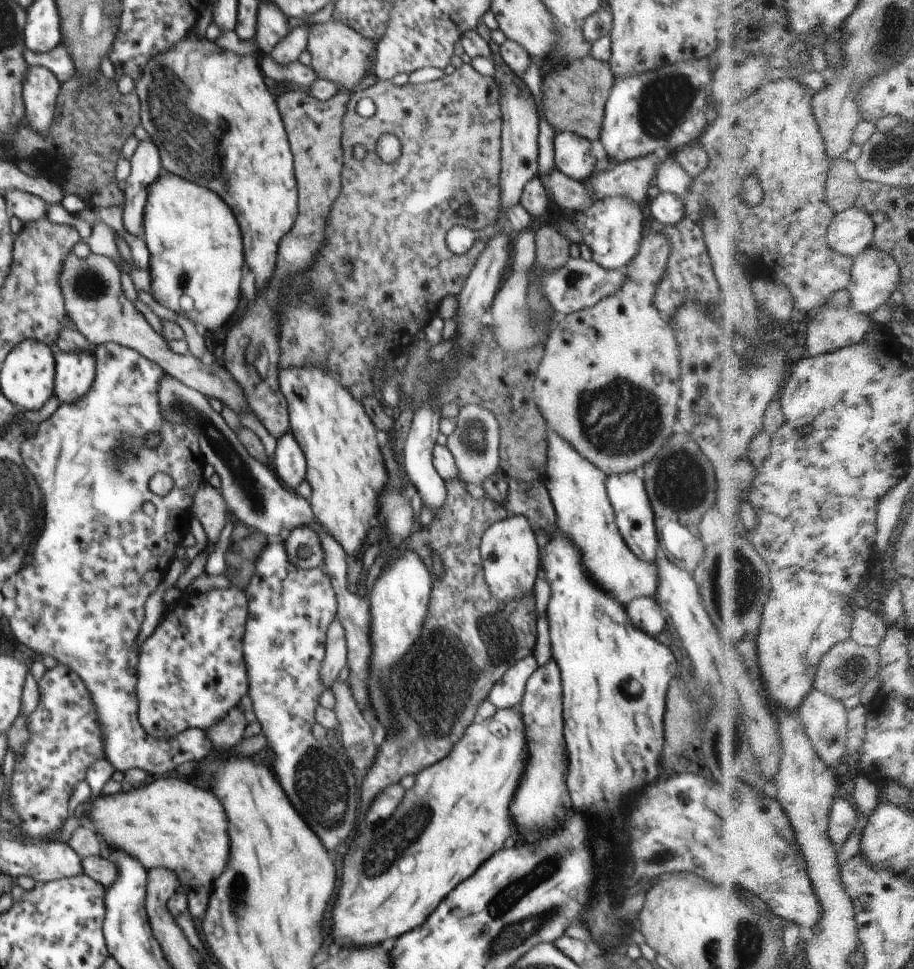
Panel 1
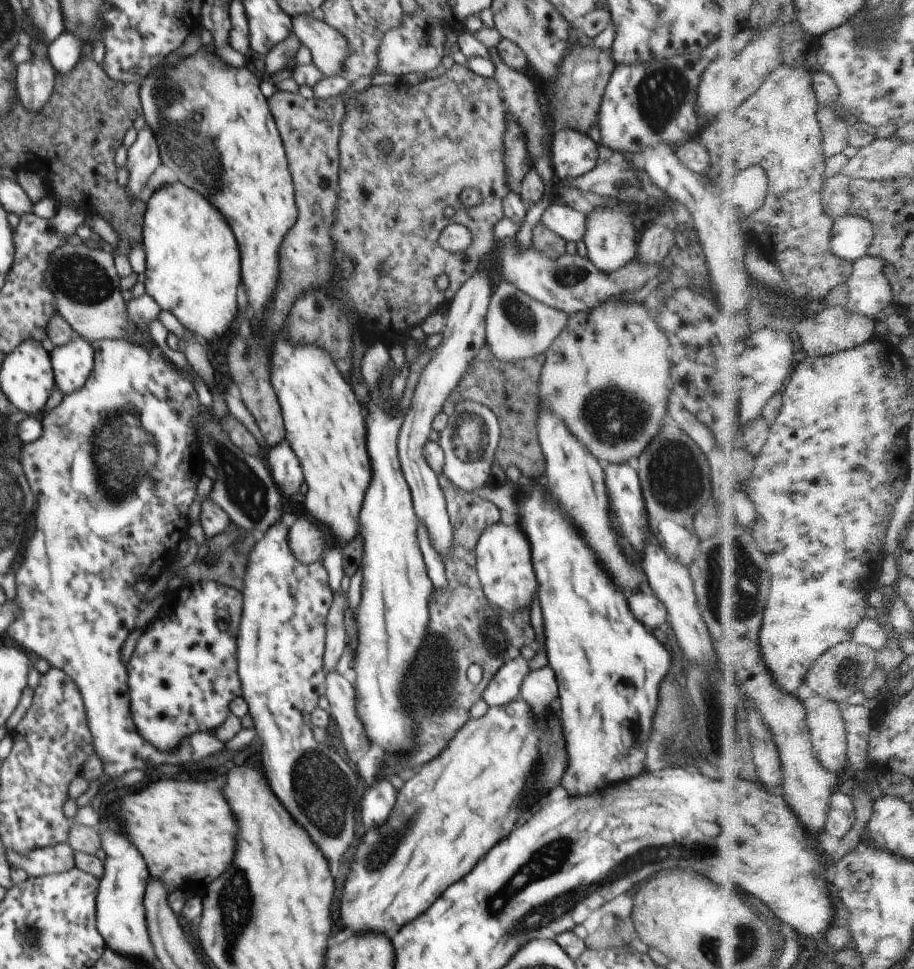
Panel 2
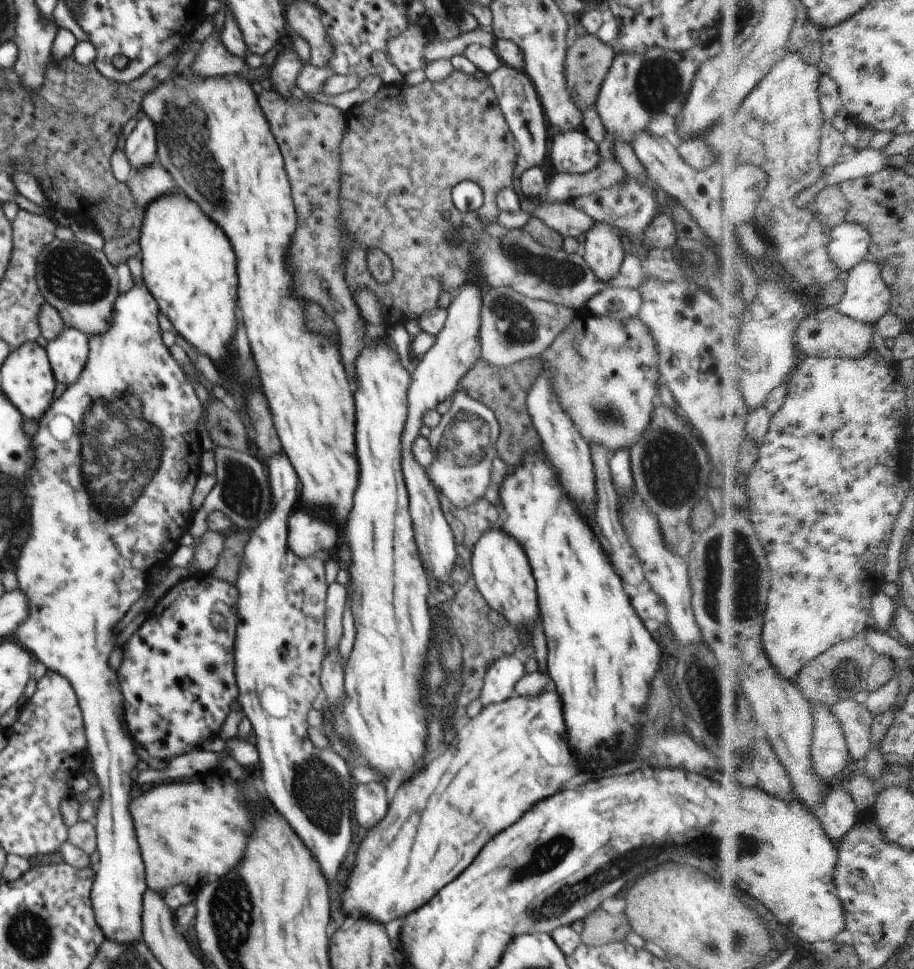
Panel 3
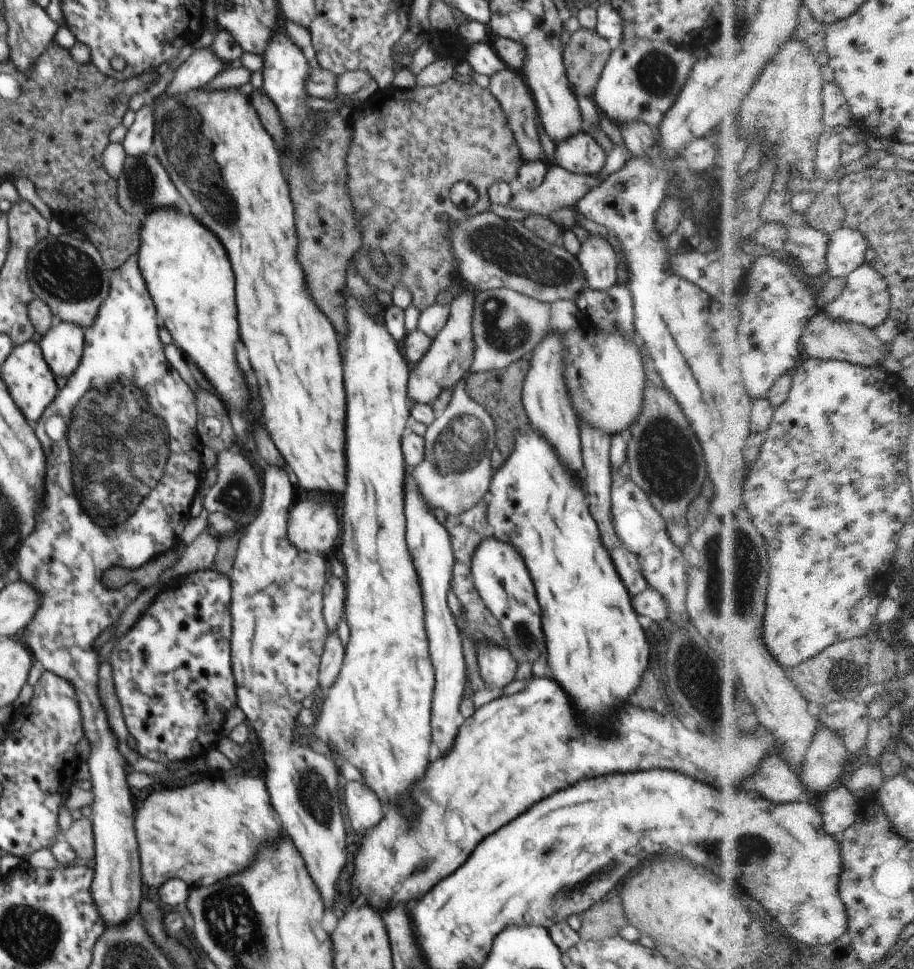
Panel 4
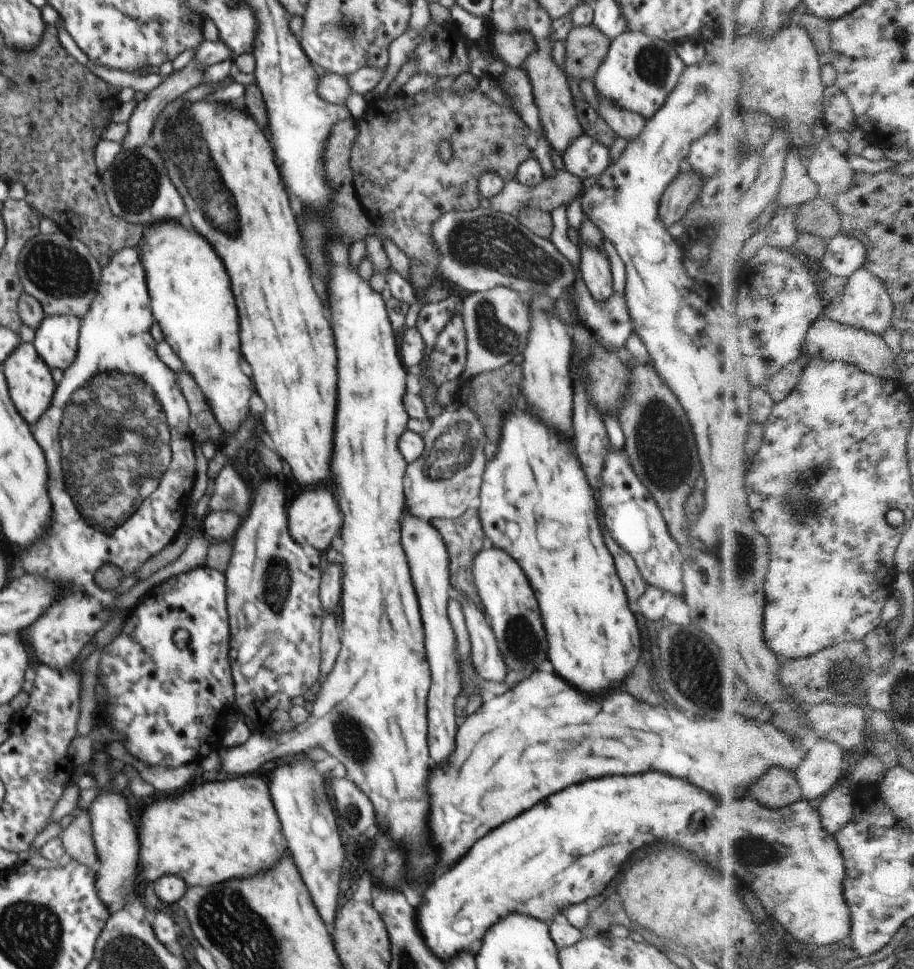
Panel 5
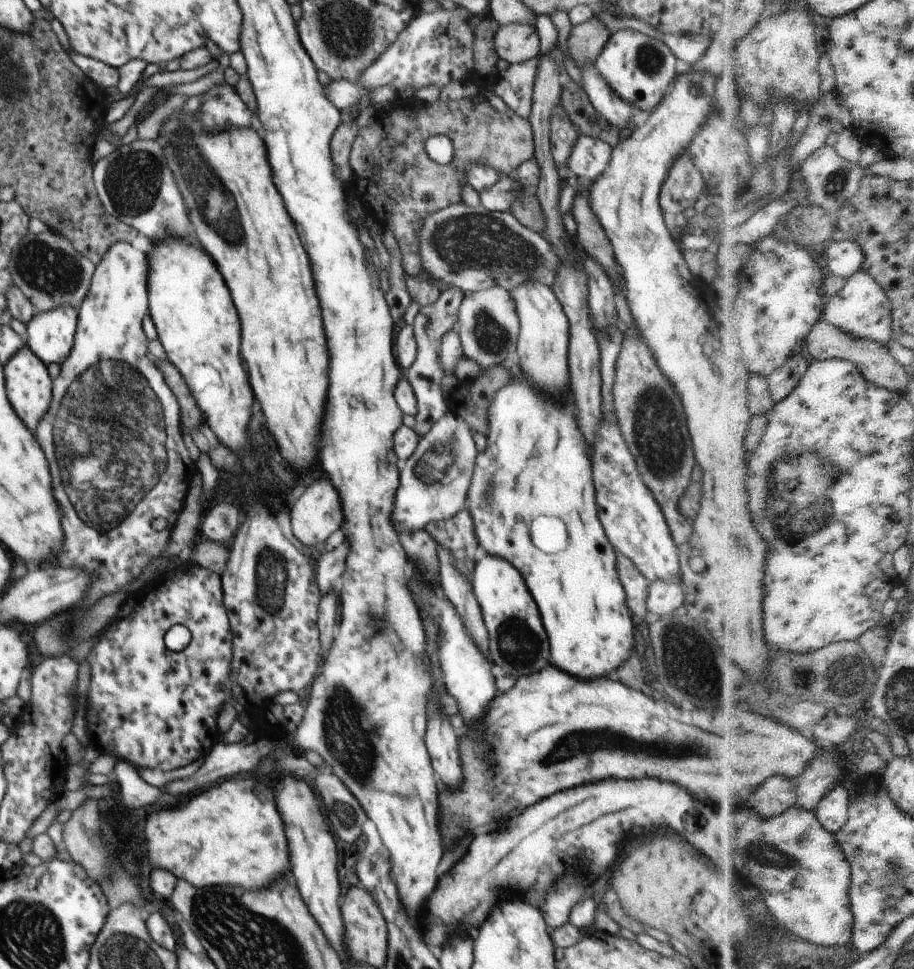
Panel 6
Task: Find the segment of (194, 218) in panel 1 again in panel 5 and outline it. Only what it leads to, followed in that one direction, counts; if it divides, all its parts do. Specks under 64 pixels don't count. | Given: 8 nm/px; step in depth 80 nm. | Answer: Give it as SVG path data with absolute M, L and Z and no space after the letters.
M156 221L145 228L141 242L139 255L145 270L155 321L160 325L165 341L177 352L180 362L184 362L195 383L204 391L217 422L225 432L234 432L249 414L248 400L252 382L240 370L240 326L234 294L230 288L230 276L214 247L193 226L189 229L178 221Z

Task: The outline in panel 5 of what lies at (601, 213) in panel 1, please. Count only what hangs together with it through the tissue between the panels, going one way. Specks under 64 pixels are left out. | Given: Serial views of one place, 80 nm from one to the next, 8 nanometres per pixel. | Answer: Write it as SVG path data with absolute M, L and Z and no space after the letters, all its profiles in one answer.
M583 243L580 250L579 270L582 278L599 303L604 303L612 294L612 272L604 249Z

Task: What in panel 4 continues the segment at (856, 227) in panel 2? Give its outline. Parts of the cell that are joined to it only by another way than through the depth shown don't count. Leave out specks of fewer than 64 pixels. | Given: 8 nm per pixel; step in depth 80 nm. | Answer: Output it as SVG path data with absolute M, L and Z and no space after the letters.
M843 225L831 235L829 244L829 274L832 278L849 277L868 262L871 242L862 230Z

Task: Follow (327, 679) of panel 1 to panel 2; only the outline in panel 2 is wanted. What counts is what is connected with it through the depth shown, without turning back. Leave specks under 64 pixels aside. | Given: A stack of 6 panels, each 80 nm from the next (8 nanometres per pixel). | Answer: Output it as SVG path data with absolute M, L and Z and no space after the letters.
M334 594L333 605L327 614L325 624L327 633L325 638L325 653L323 656L323 667L326 674L336 671L336 664L340 656L344 654L347 643L347 632L345 629L346 595Z

